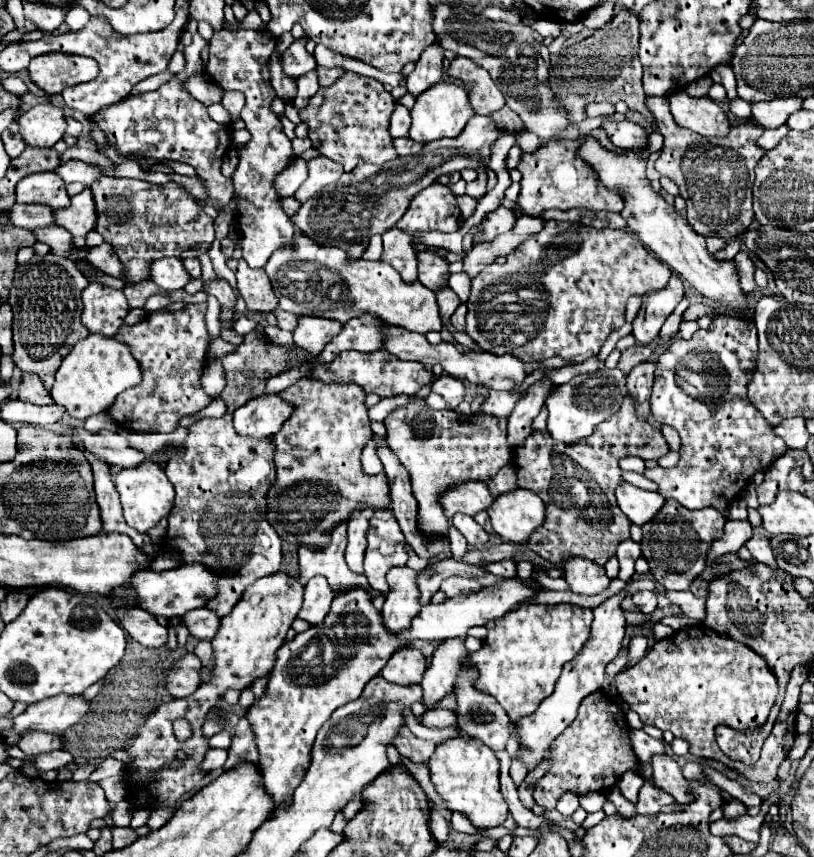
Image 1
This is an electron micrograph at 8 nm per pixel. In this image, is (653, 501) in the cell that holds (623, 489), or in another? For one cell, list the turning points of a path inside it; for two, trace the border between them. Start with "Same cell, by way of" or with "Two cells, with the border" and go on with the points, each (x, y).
Same cell, by way of (638, 496)

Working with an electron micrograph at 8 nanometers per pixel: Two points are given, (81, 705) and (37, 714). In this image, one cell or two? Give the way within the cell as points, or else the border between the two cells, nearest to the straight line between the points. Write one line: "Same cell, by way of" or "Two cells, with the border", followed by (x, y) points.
Same cell, by way of (57, 720)

